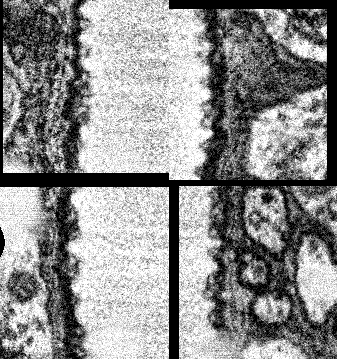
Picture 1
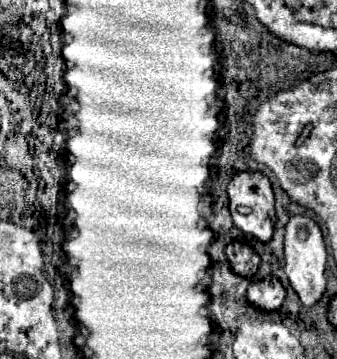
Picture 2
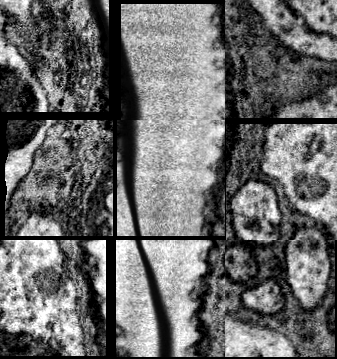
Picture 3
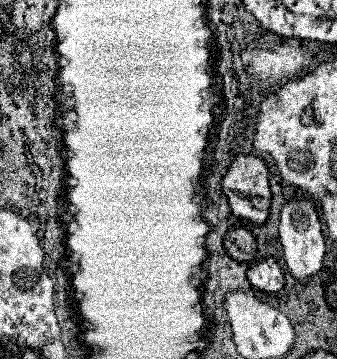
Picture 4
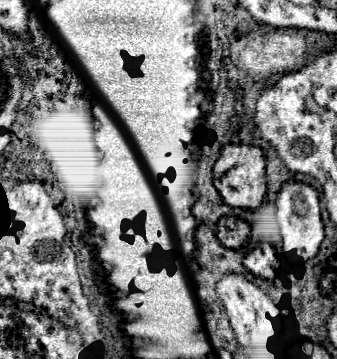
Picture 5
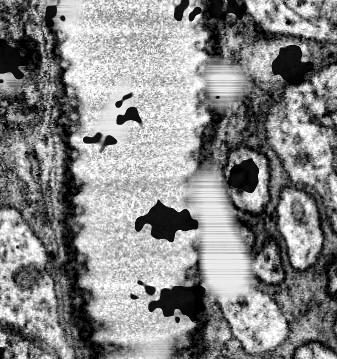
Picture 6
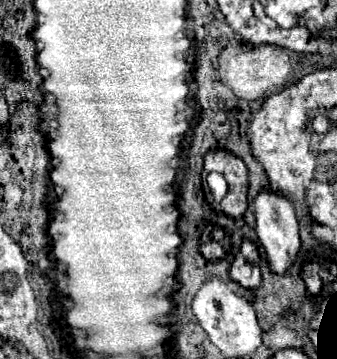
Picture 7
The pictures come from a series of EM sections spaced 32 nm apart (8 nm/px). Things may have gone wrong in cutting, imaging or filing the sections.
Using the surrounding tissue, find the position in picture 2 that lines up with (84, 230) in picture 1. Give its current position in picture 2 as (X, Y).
(83, 229)

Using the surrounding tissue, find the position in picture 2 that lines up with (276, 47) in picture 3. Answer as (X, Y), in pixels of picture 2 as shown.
(266, 38)

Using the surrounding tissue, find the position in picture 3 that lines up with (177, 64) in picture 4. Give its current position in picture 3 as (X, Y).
(195, 83)

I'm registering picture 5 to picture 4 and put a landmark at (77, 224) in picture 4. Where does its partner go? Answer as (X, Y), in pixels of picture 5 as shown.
(98, 198)

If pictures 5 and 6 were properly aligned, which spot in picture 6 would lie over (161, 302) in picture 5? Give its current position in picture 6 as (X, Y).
(134, 332)

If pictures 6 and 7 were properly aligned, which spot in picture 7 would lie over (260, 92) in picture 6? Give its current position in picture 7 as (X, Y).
(239, 101)

